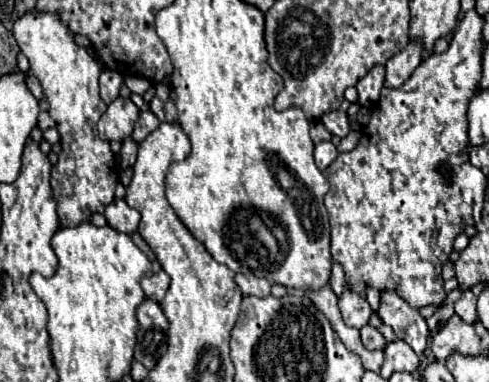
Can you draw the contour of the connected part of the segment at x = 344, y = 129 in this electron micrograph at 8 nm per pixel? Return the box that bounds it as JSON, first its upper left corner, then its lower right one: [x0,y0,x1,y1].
[319,109,351,137]

